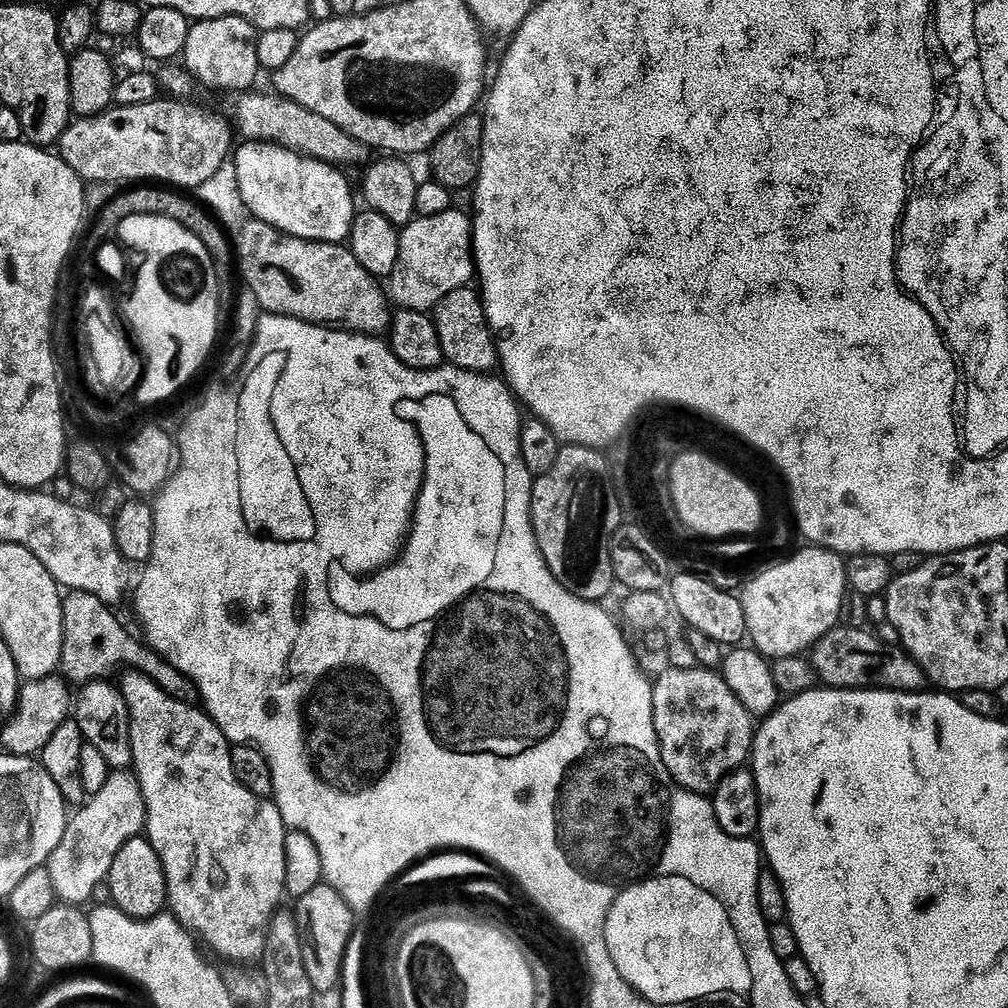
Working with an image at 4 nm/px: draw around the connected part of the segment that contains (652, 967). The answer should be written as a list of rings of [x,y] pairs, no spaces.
[[[652,880],[652,884],[640,884],[640,888],[624,892],[620,904],[612,908],[612,920],[608,920],[608,944],[612,944],[612,956],[624,972],[624,980],[632,980],[656,1004],[692,1004],[700,996],[712,1000],[712,992],[724,992],[724,988],[740,992],[740,972],[748,972],[748,948],[740,948],[744,940],[740,940],[736,924],[728,924],[724,908],[712,896],[704,896],[700,888],[692,888],[688,880]]]

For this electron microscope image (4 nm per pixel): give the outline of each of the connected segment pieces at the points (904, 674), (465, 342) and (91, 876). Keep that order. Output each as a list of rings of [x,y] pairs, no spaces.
[[[837,626],[822,637],[810,650],[810,663],[816,671],[816,679],[826,688],[873,688],[874,690],[890,690],[891,692],[922,692],[929,687],[928,675],[922,670],[920,663],[909,656],[903,647],[887,644],[880,640],[879,635],[862,628],[846,628]]]
[[[475,287],[459,288],[454,290],[454,294],[446,294],[446,298],[436,304],[434,319],[444,359],[451,367],[458,368],[461,372],[481,374],[491,373],[491,368],[497,367],[496,337],[488,325],[481,293]]]
[[[128,770],[113,771],[102,790],[92,794],[77,812],[80,813],[69,819],[66,834],[62,834],[58,850],[54,850],[46,865],[54,882],[57,901],[68,906],[87,905],[96,887],[107,881],[110,866],[114,866],[114,858],[118,858],[118,850],[122,850],[130,838],[141,835],[146,822],[146,806],[140,786]]]

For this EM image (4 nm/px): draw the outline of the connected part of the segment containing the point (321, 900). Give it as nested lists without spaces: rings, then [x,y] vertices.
[[[321,882],[300,900],[295,901],[294,915],[298,926],[298,946],[302,950],[302,963],[306,966],[306,978],[310,980],[313,993],[336,992],[342,984],[347,943],[354,938],[352,909],[338,894],[338,890],[334,890],[326,882]]]

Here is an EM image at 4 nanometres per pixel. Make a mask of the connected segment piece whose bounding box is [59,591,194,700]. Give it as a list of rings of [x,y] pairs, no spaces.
[[[69,591],[63,597],[62,606],[62,658],[59,671],[63,679],[72,686],[83,686],[97,682],[108,682],[112,675],[131,670],[150,678],[166,694],[176,700],[188,700],[193,695],[192,682],[178,669],[160,656],[143,639],[131,636],[120,625],[113,609],[99,601],[94,594]]]

